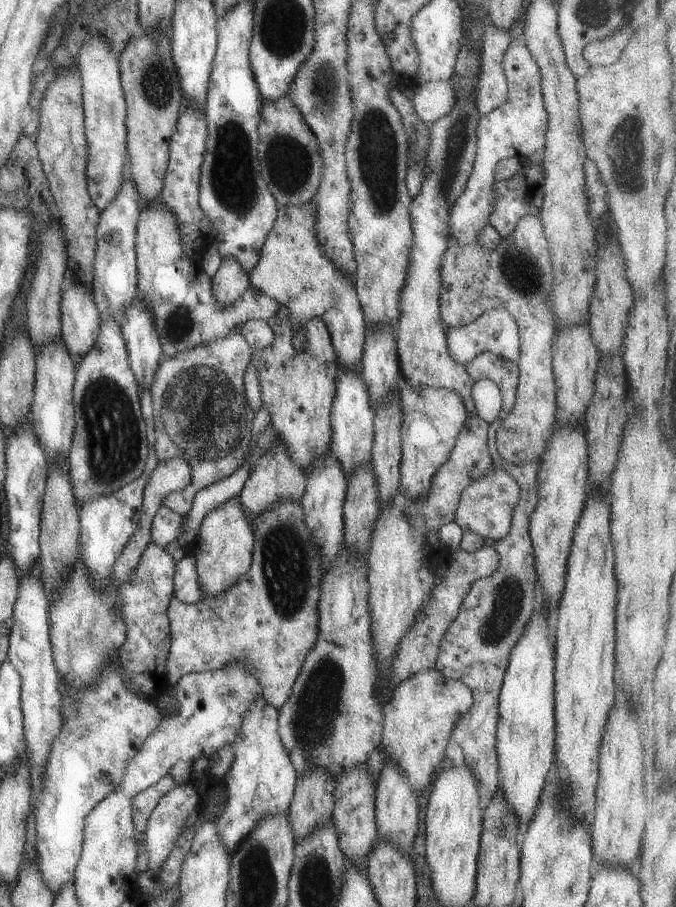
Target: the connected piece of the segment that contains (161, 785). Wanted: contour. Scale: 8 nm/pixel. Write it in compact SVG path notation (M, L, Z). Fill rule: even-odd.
M161 778L131 799L132 821L138 838L141 837L143 830L146 828L146 820L157 802L159 802L159 799L177 785L185 784L175 784L171 778Z

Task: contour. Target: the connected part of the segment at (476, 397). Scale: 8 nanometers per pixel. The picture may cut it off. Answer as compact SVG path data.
M489 379L474 381L470 390L476 414L486 423L490 423L498 414L502 398L497 385Z

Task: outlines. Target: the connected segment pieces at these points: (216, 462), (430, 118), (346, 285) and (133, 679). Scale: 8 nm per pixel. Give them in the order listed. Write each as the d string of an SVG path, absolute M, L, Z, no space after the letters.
M233 330L226 337L220 338L219 340L214 340L212 343L204 343L203 345L197 345L196 347L190 348L189 350L183 351L182 353L174 354L172 357L161 357L161 361L156 368L152 385L149 388L151 402L152 402L152 415L154 418L154 454L157 461L165 462L171 457L177 457L183 459L189 466L192 476L190 481L184 486L181 487L178 491L170 492L166 494L166 497L163 497L161 504L165 505L168 509L171 509L173 512L183 516L182 528L180 533L175 538L178 542L178 545L182 547L187 546L187 544L192 540L203 520L203 517L213 509L216 509L223 501L231 499L232 497L237 496L238 492L243 488L243 483L247 480L248 474L250 473L250 468L246 463L246 458L250 453L250 448L252 447L252 442L255 440L255 437L267 427L270 426L270 418L268 410L261 405L255 412L253 412L245 400L244 395L244 370L248 365L250 356L252 355L253 348L246 343L244 336Z
M449 79L416 83L410 101L415 114L424 123L432 123L450 111L454 90Z
M309 203L302 205L289 205L278 207L278 211L271 227L267 233L265 242L260 248L259 260L248 273L248 281L251 288L263 293L279 305L286 307L291 324L293 346L299 350L304 344L304 324L313 317L319 317L325 323L331 337L331 346L336 356L338 366L352 371L360 370L360 360L364 343L364 331L366 322L360 309L359 299L354 287L354 282L344 273L341 273L332 262L319 250L318 242L315 240L314 222L316 206Z
M151 540L143 549L135 570L116 588L114 608L124 620L125 638L118 648L118 660L128 678L135 696L143 700L156 701L163 691L169 690L164 667L170 647L170 628L166 608L172 597L172 578L176 562L172 556Z

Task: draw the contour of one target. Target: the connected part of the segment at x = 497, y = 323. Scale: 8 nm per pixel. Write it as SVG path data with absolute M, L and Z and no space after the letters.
M503 307L483 311L475 320L463 326L449 327L445 329L445 333L447 350L451 360L462 365L485 351L514 363L519 354L518 326Z

